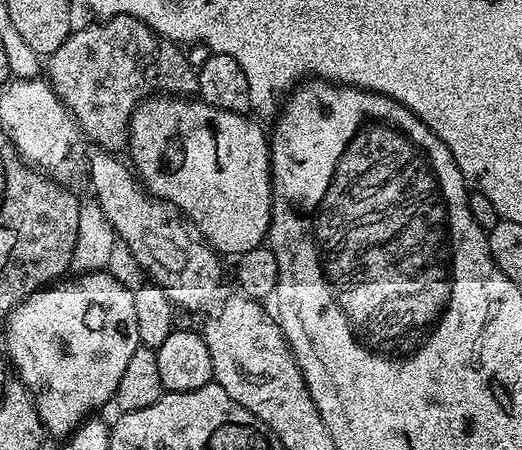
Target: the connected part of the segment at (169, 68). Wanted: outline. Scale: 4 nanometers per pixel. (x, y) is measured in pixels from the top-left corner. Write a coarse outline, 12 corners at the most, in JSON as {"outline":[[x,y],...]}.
{"outline":[[139,18],[78,27],[47,57],[77,127],[124,149],[143,97],[197,68]]}

